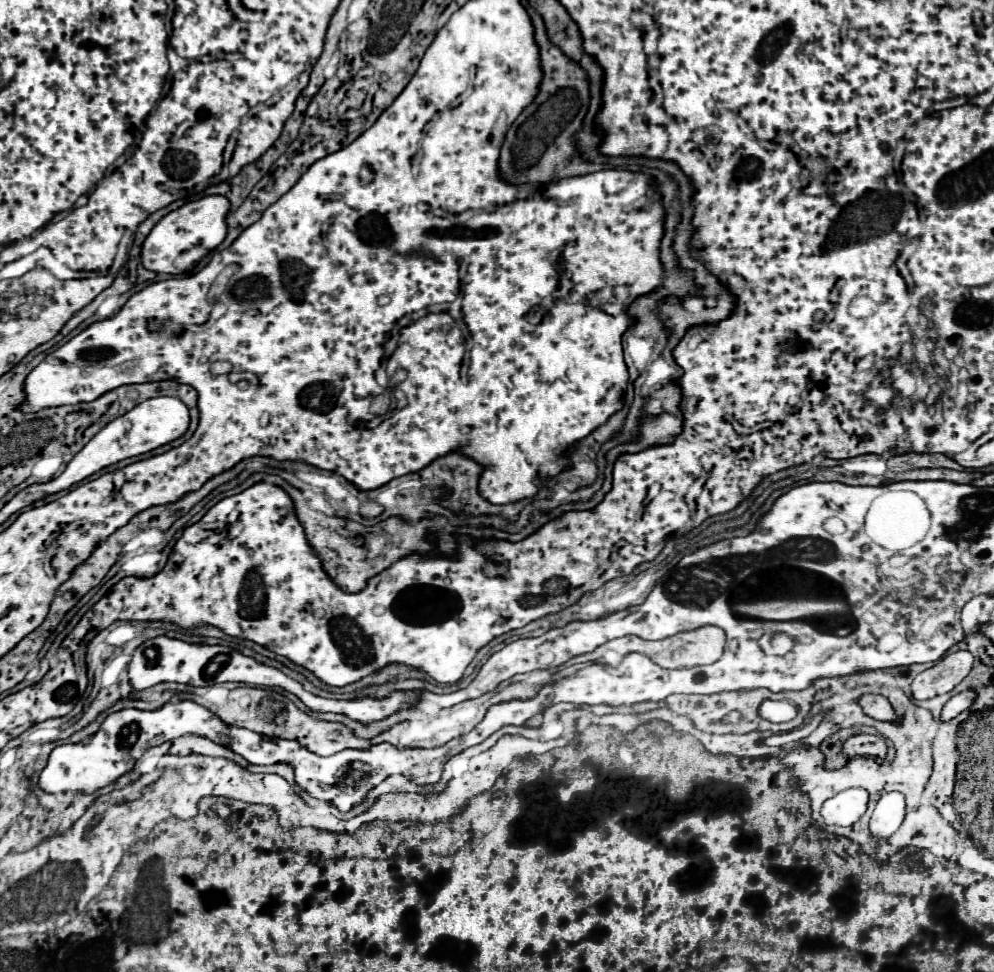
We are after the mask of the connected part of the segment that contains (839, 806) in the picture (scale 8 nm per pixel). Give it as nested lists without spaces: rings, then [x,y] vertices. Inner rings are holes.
[[[849,788],[839,792],[837,796],[829,798],[821,806],[821,818],[825,824],[837,826],[853,826],[861,820],[869,804],[869,792],[863,788]]]

